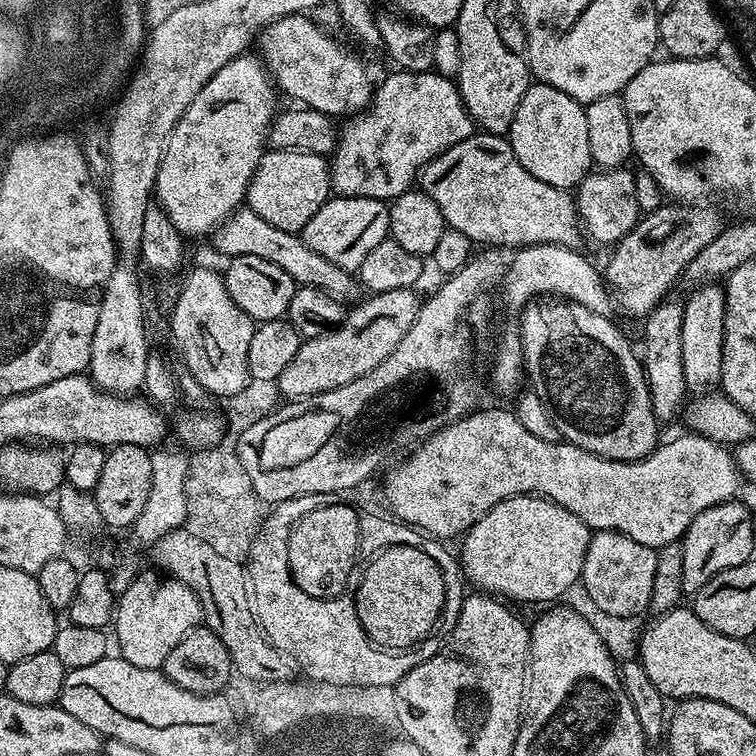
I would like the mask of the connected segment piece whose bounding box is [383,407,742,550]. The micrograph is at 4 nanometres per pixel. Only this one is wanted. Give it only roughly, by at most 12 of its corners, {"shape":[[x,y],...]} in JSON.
{"shape":[[515,411],[447,424],[383,473],[397,521],[460,538],[535,494],[658,550],[737,499],[731,451],[640,460],[542,442]]}

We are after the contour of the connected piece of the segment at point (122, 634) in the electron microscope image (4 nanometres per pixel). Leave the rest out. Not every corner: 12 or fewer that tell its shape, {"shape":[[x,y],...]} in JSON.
{"shape":[[159,570],[118,596],[126,662],[163,669],[202,620],[200,603]]}

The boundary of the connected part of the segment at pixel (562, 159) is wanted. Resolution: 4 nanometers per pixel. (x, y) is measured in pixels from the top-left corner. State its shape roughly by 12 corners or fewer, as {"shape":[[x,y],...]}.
{"shape":[[529,83],[506,139],[538,182],[593,163],[585,105]]}

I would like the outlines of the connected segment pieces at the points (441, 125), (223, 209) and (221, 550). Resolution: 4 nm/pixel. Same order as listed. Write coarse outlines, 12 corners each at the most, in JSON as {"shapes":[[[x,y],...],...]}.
{"shapes":[[[392,70],[331,153],[333,193],[391,202],[474,134],[455,79]],[[259,55],[226,62],[164,147],[155,203],[207,237],[245,203],[278,111]],[[235,451],[191,457],[186,527],[247,561],[262,502]]]}

